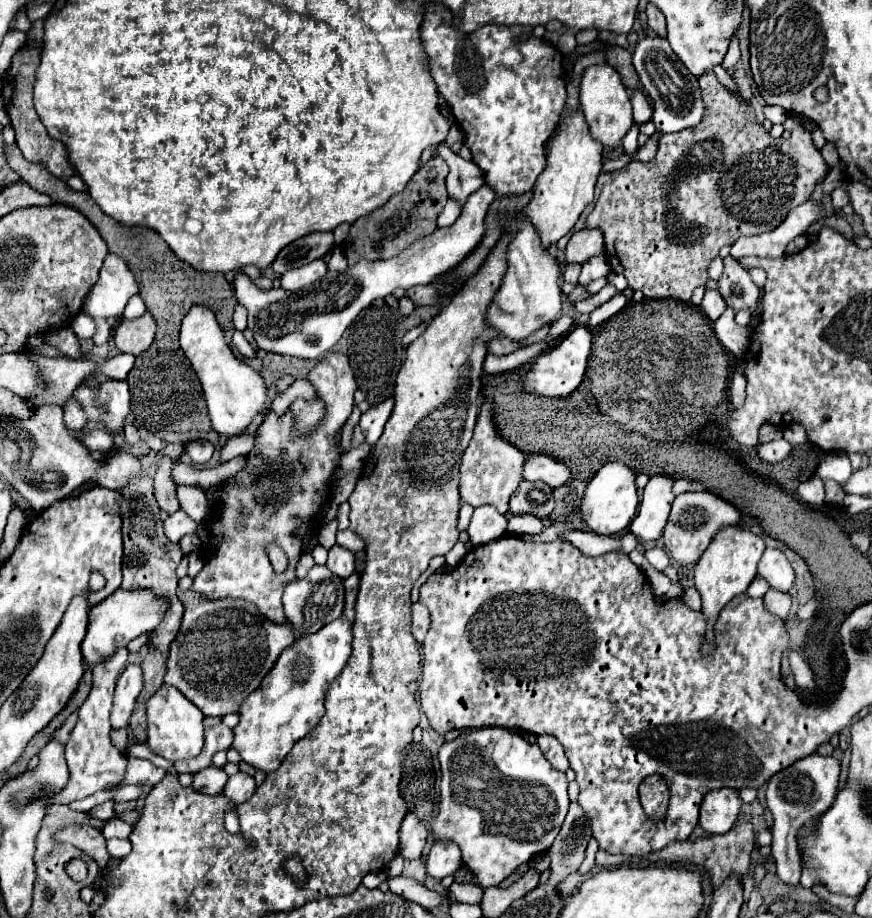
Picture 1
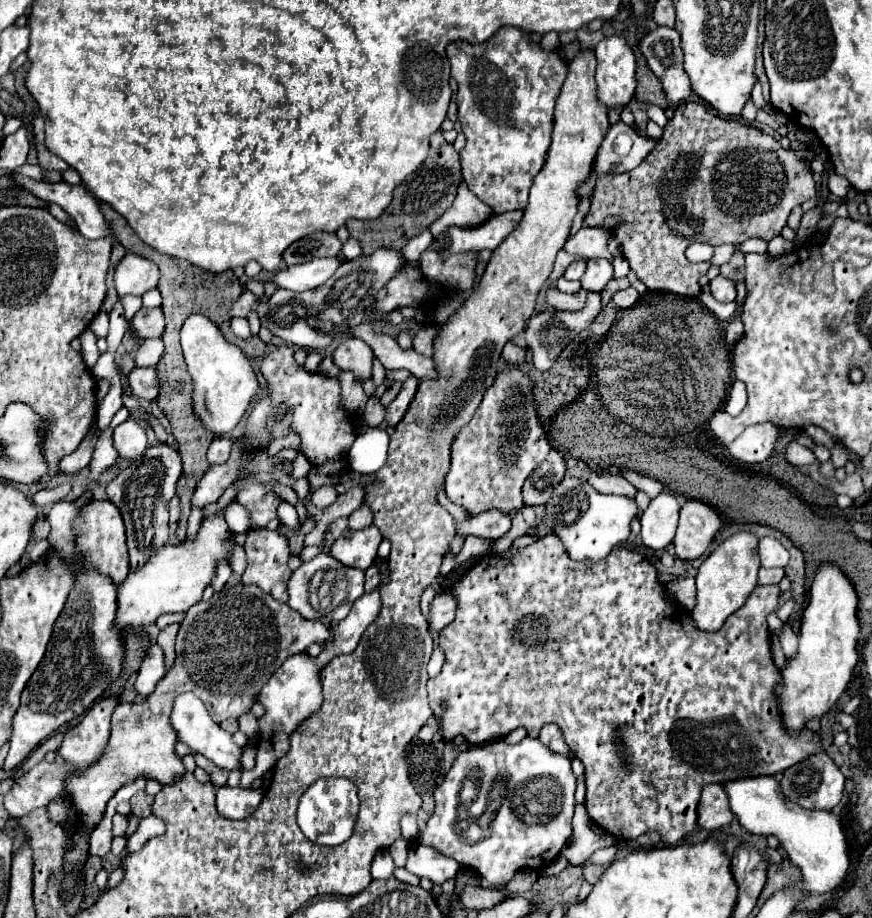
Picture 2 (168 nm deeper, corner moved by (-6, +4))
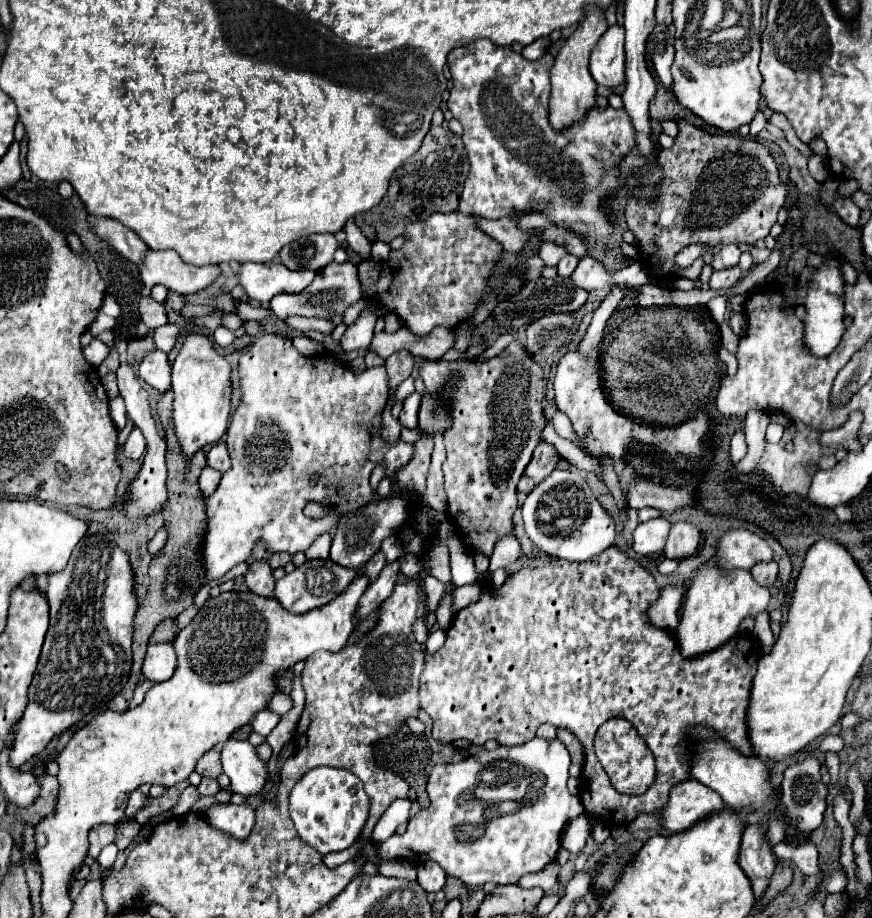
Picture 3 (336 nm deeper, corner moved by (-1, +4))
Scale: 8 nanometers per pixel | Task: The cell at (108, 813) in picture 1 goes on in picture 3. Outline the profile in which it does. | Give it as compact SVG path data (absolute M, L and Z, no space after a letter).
M141 790L131 792L129 802L127 802L127 808L125 808L125 816L127 816L129 820L133 820L133 818L137 816L137 812L139 812L145 804L147 804L147 794L143 794Z

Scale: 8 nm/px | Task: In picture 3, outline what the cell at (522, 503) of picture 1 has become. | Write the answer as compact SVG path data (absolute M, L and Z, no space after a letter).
M541 442L537 444L537 448L533 450L533 460L527 464L517 490L519 492L531 492L535 488L535 484L539 484L545 476L549 476L553 470L557 468L557 452L551 444Z

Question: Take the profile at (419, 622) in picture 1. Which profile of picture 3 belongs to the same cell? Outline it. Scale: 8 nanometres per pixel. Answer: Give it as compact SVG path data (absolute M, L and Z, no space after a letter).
M473 582L473 584L465 584L461 588L455 590L455 610L461 610L473 602L479 600L483 592L483 584L481 582Z

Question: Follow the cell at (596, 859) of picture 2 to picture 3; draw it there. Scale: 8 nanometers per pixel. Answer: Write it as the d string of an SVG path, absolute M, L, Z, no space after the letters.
M695 778L683 780L673 786L669 794L669 804L665 804L665 812L661 812L661 820L653 820L653 816L637 816L627 825L630 833L638 830L669 830L681 832L693 826L697 820L709 816L711 812L721 810L725 804L717 792L707 788Z

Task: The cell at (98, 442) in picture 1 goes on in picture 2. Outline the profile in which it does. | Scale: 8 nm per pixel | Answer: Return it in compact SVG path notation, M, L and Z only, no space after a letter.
M128 418L118 428L114 428L112 442L114 442L114 448L118 450L118 454L128 460L136 460L138 456L142 456L148 446L146 432L134 418Z

